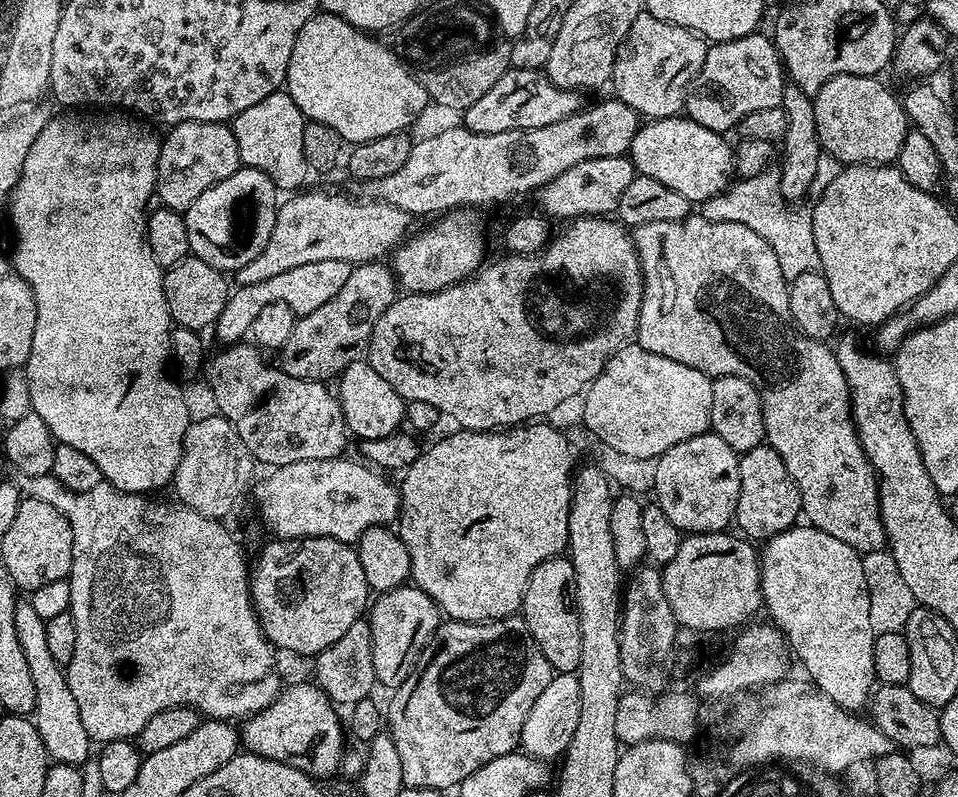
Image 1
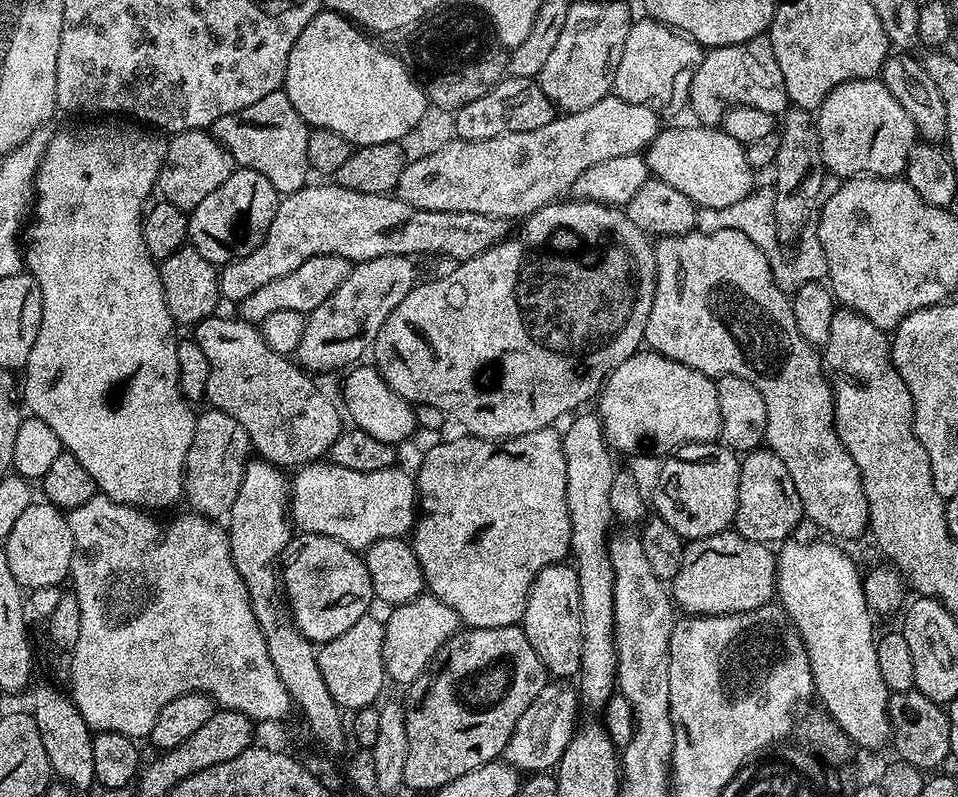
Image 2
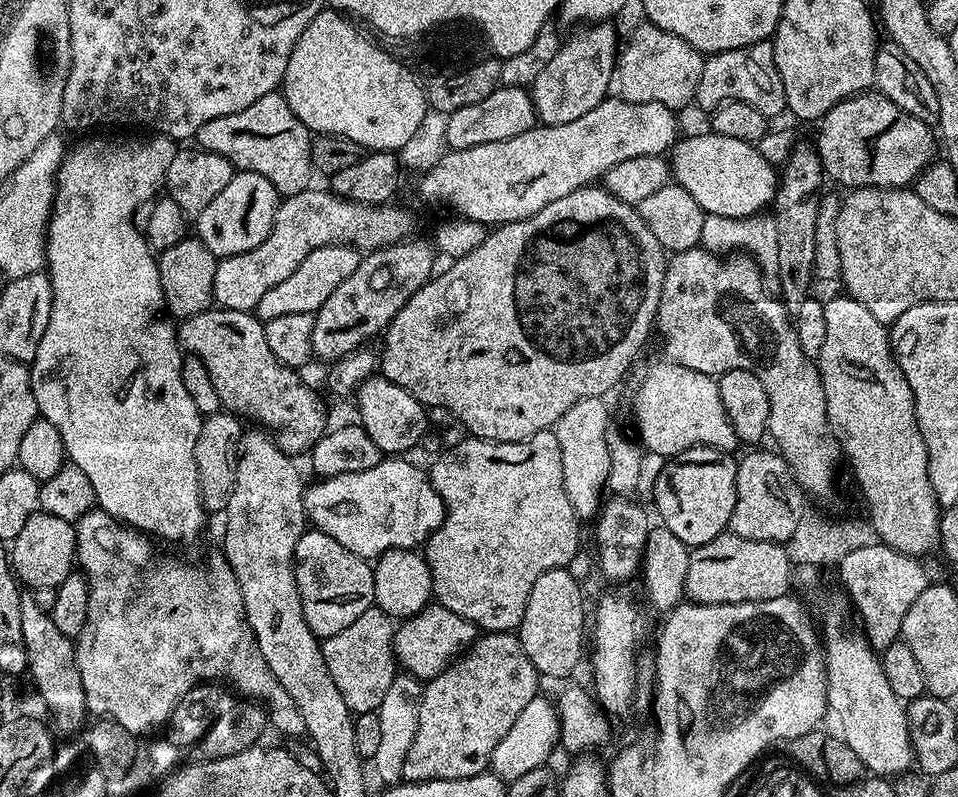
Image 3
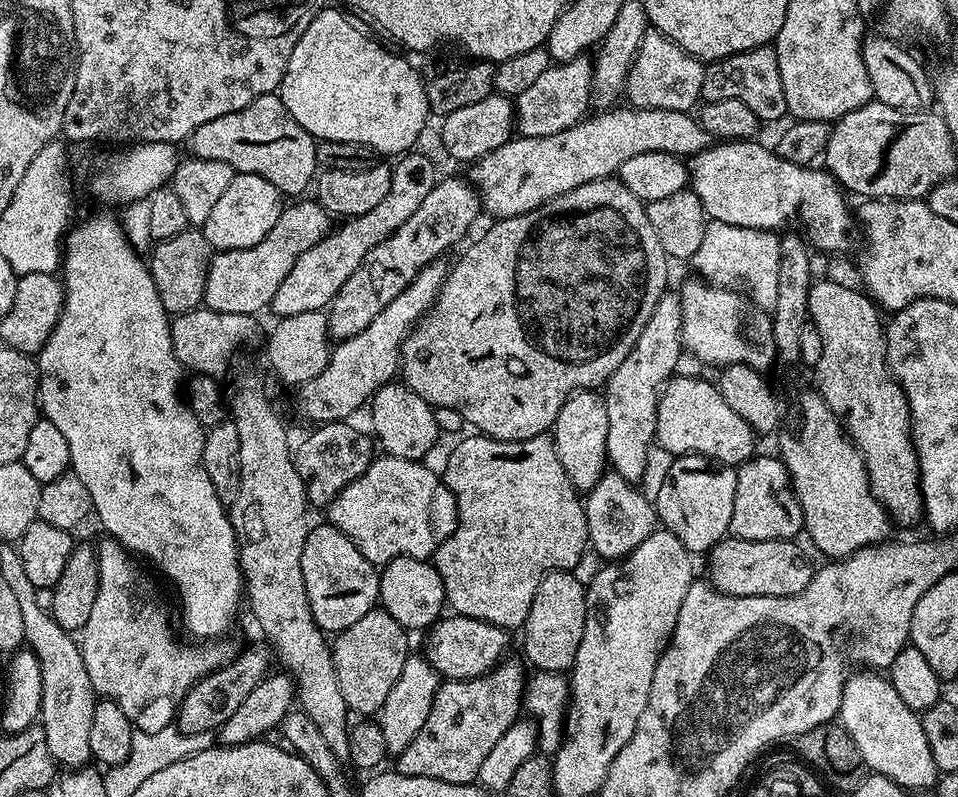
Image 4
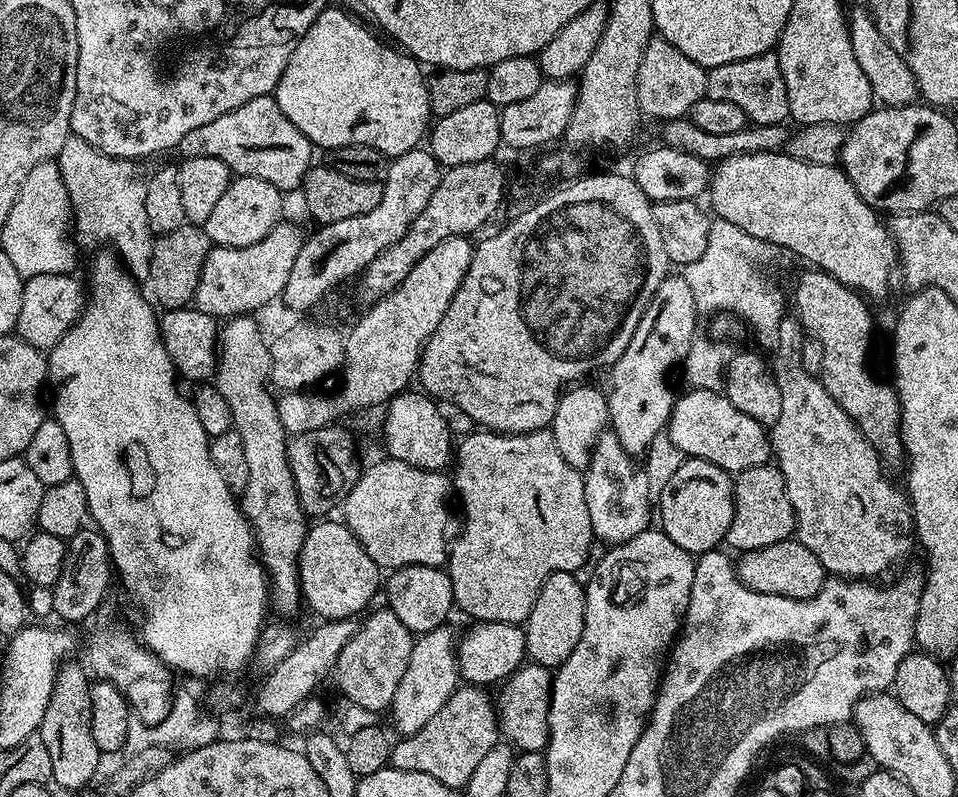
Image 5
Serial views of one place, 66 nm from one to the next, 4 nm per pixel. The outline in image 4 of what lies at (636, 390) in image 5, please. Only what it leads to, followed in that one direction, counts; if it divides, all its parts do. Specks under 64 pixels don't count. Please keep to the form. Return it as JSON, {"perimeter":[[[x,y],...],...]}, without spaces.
{"perimeter":[[[676,294],[661,296],[650,322],[642,326],[634,350],[622,358],[622,366],[603,385],[602,395],[606,402],[606,450],[611,471],[617,472],[626,482],[639,485],[646,474],[646,454],[656,435],[656,411],[660,394],[666,381],[676,372],[678,358],[682,355],[680,327],[680,297]]]}

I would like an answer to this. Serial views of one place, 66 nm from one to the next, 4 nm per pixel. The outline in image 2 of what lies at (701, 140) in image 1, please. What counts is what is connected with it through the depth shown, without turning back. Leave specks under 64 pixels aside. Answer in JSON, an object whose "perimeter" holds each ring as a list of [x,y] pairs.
{"perimeter":[[[720,126],[696,128],[661,127],[660,133],[648,144],[646,159],[653,177],[686,194],[697,209],[734,206],[754,191],[754,170],[748,161],[745,145],[734,142]]]}

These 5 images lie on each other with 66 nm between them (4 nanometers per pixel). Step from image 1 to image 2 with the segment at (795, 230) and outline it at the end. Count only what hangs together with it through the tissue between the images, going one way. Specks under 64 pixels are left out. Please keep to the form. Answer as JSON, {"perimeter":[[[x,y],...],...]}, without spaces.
{"perimeter":[[[757,187],[749,196],[742,198],[742,202],[734,202],[734,206],[699,209],[696,213],[696,228],[701,232],[717,232],[725,228],[726,230],[738,230],[742,234],[746,234],[746,238],[750,238],[750,242],[754,242],[768,255],[768,261],[772,263],[772,273],[776,275],[776,285],[783,292],[791,293],[802,284],[814,284],[827,277],[826,250],[822,250],[822,242],[817,232],[805,230],[798,241],[800,253],[793,258],[792,264],[783,264],[783,254],[776,252],[782,247],[782,241],[776,232],[775,197],[775,191],[771,187]]]}

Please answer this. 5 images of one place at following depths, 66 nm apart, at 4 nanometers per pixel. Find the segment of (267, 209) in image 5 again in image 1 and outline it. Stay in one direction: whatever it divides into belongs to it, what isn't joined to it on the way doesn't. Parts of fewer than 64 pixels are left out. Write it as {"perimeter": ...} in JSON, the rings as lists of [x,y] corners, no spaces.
{"perimeter":[[[240,167],[230,178],[222,178],[206,194],[200,195],[184,213],[186,234],[190,238],[191,255],[210,262],[225,274],[235,274],[246,262],[254,262],[262,254],[270,233],[274,231],[278,190],[262,170]]]}

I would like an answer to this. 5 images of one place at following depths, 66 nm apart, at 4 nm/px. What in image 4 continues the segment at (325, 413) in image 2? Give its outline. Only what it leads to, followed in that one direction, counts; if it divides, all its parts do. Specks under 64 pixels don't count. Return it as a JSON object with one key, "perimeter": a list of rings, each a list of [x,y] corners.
{"perimeter":[[[203,306],[192,308],[171,321],[174,354],[189,373],[201,372],[207,376],[224,378],[236,347],[246,343],[256,328],[252,320],[255,319],[246,312],[219,312]]]}

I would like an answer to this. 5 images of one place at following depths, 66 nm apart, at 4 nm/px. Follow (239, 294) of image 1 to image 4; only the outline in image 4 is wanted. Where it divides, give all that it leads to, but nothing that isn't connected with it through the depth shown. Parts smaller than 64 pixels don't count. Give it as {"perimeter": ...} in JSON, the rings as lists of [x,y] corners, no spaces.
{"perimeter":[[[420,150],[409,151],[401,155],[396,162],[392,168],[390,191],[386,193],[386,198],[382,198],[382,202],[378,202],[378,206],[374,206],[374,210],[370,210],[370,214],[345,219],[340,229],[337,227],[329,231],[327,236],[323,236],[298,258],[269,303],[269,309],[275,313],[275,317],[327,309],[346,282],[346,278],[350,278],[350,274],[358,270],[368,251],[378,246],[378,242],[382,242],[389,232],[398,230],[398,226],[402,226],[402,222],[406,222],[406,218],[410,218],[410,214],[418,210],[426,194],[430,194],[436,184],[436,168],[432,165],[431,158],[423,156]]]}

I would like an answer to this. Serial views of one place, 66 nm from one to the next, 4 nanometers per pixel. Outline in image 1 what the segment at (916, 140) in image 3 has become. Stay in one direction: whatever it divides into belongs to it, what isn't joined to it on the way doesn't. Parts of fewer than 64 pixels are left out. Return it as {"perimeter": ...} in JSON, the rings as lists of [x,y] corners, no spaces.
{"perimeter":[[[838,74],[818,89],[812,97],[812,105],[821,149],[827,155],[829,152],[833,161],[844,166],[891,165],[910,131],[903,103],[876,76]]]}

